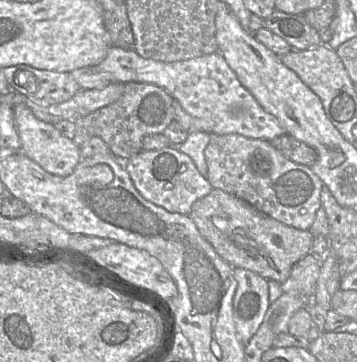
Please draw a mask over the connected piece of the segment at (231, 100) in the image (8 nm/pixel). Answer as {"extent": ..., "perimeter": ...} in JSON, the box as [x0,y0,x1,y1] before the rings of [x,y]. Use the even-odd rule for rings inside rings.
{"extent":[96,47,286,141],"perimeter":[[[110,47],[103,61],[96,65],[110,73],[113,83],[148,83],[166,90],[191,116],[213,122],[211,134],[239,134],[247,138],[270,141],[286,134],[280,121],[266,112],[240,83],[224,57],[215,52],[188,60],[162,62],[146,59],[134,49]]]}

